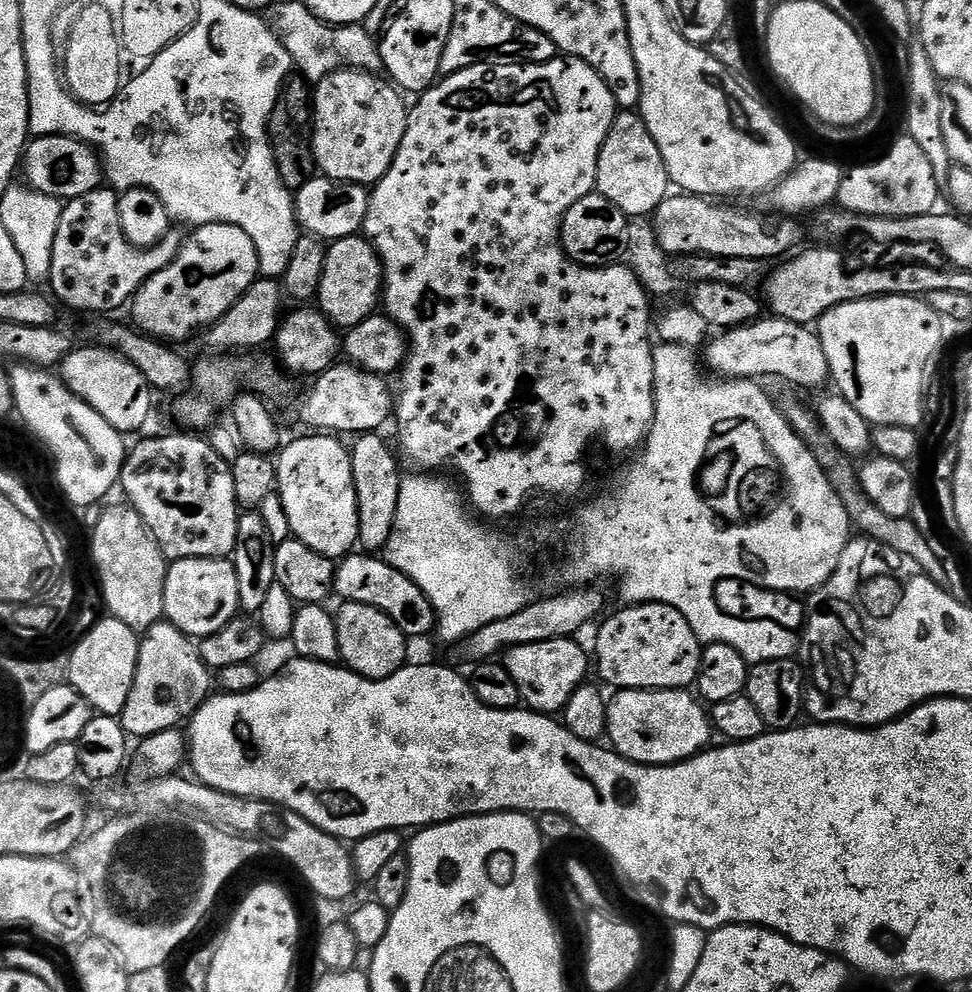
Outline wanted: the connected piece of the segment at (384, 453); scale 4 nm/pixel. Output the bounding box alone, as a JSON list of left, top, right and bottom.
[350,432,401,554]

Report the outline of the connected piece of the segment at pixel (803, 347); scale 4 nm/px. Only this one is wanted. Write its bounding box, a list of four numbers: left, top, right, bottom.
[708,318,830,388]

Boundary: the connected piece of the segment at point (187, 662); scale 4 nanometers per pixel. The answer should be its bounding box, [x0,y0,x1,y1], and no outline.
[118,622,213,738]

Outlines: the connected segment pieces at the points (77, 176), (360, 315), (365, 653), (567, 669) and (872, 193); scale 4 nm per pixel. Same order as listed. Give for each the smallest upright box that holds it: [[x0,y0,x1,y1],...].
[[22,136,102,202],[315,235,382,330],[335,602,408,680],[502,638,590,714],[838,134,938,216]]

